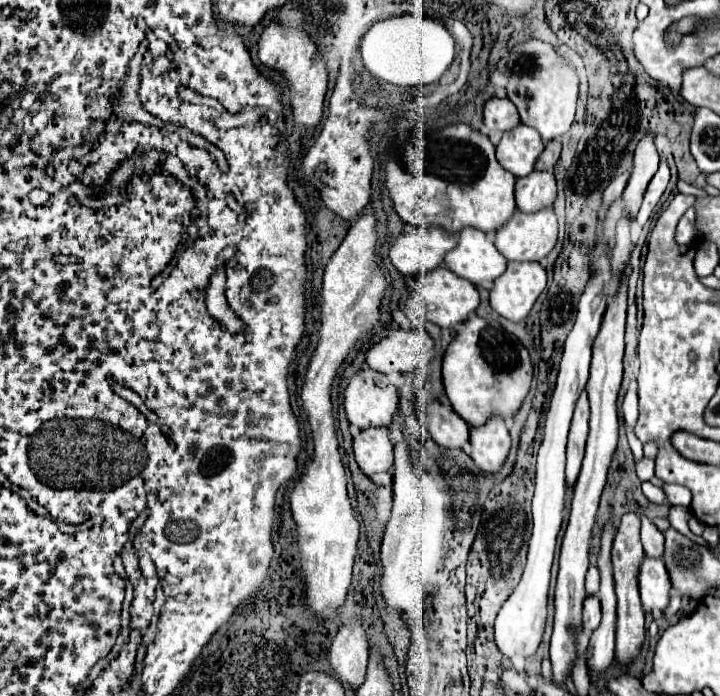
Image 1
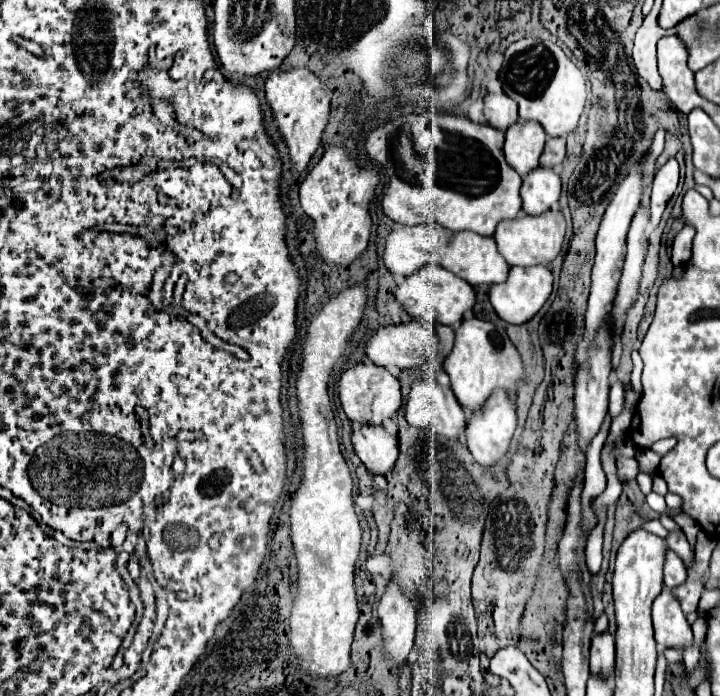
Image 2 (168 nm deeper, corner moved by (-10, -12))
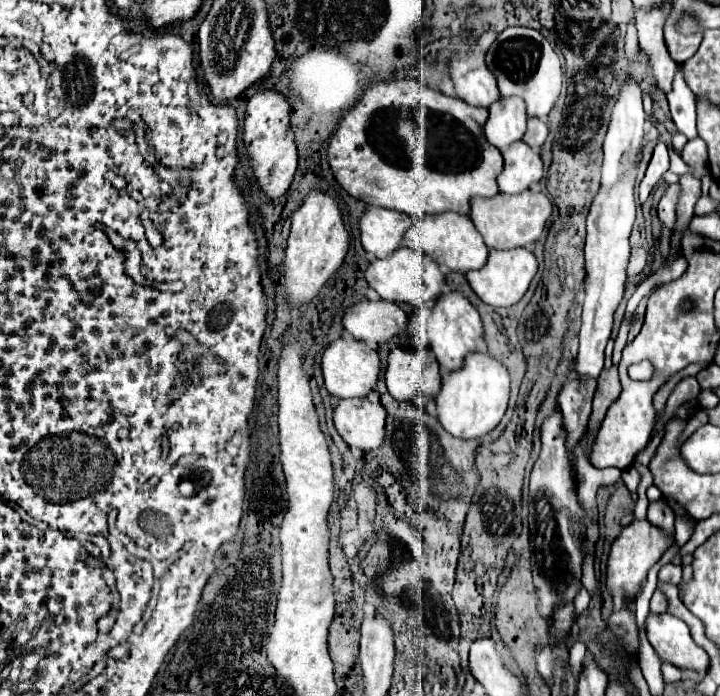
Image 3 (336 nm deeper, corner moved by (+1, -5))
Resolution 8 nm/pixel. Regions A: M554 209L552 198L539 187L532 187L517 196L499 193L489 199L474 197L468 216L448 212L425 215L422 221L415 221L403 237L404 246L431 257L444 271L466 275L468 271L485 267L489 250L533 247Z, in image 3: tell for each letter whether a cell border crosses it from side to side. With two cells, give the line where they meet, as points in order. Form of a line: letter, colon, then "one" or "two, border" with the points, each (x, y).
A: two, border (468, 215), (484, 243), (490, 249)

